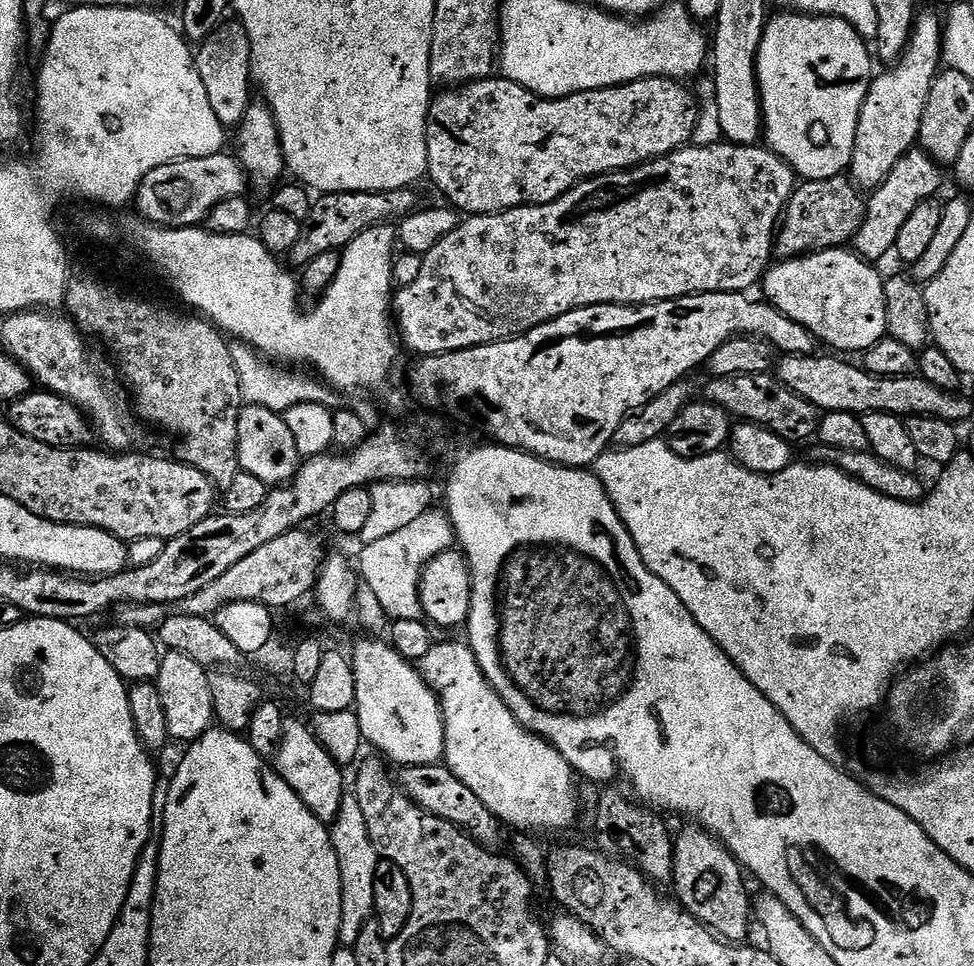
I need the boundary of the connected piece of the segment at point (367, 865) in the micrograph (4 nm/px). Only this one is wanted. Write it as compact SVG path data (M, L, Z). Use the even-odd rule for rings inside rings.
M345 795L344 805L341 806L340 814L336 817L334 824L335 827L331 829L332 845L338 854L340 877L342 878L342 898L344 899L339 943L344 946L352 946L355 945L356 934L366 919L366 913L372 907L374 870L378 863L378 857L375 851L367 850L368 852L364 852L364 848L369 847L368 827L366 826L366 818L362 818L355 795Z

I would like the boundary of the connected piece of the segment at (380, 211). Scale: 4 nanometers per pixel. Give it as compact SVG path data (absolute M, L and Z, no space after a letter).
M399 188L389 192L330 192L321 195L313 203L306 221L306 227L301 231L298 242L294 242L290 259L297 266L314 262L318 254L340 252L347 248L358 234L376 228L379 224L399 222L404 217L417 211L415 191L412 188Z

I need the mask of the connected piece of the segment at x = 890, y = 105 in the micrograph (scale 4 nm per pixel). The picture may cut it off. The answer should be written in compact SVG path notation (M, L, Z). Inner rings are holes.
M921 11L912 28L912 37L900 59L875 77L862 102L858 118L858 134L854 138L854 154L850 176L857 188L875 190L890 178L890 170L898 166L900 159L917 147L922 126L922 114L926 110L926 98L930 98L930 86L934 86L944 58L945 21L936 12Z

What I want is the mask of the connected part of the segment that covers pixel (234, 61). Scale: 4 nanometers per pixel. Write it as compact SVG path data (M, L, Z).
M221 23L220 29L209 40L199 45L194 59L198 74L202 78L202 86L206 86L206 95L210 97L210 110L214 110L218 122L225 130L232 130L242 122L249 104L253 103L254 88L250 83L252 80L250 38L243 24L228 23Z

